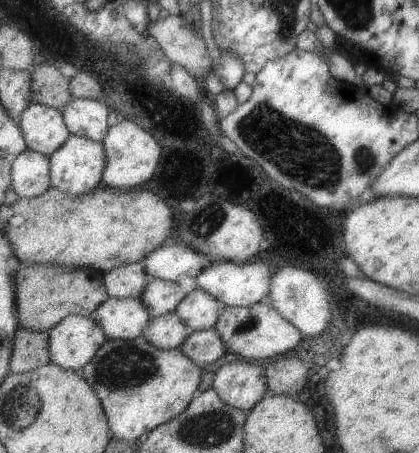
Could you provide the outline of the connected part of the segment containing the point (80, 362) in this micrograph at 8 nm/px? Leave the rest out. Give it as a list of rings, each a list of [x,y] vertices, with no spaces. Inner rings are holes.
[[[66,316],[48,332],[50,364],[80,372],[108,340],[92,318]]]

